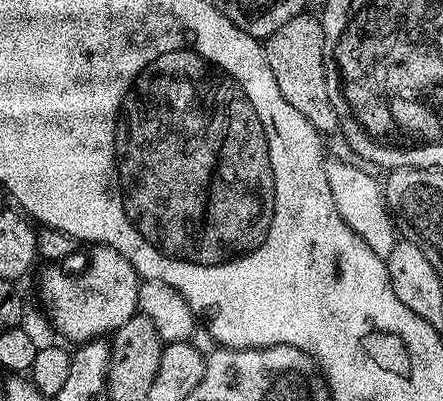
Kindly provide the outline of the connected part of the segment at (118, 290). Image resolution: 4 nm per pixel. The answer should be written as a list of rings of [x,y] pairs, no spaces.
[[[95,244],[90,247],[91,259],[80,274],[66,274],[62,265],[47,264],[39,278],[39,298],[51,326],[68,343],[82,344],[115,333],[125,320],[138,311],[137,292],[140,276],[117,252],[117,248]]]

